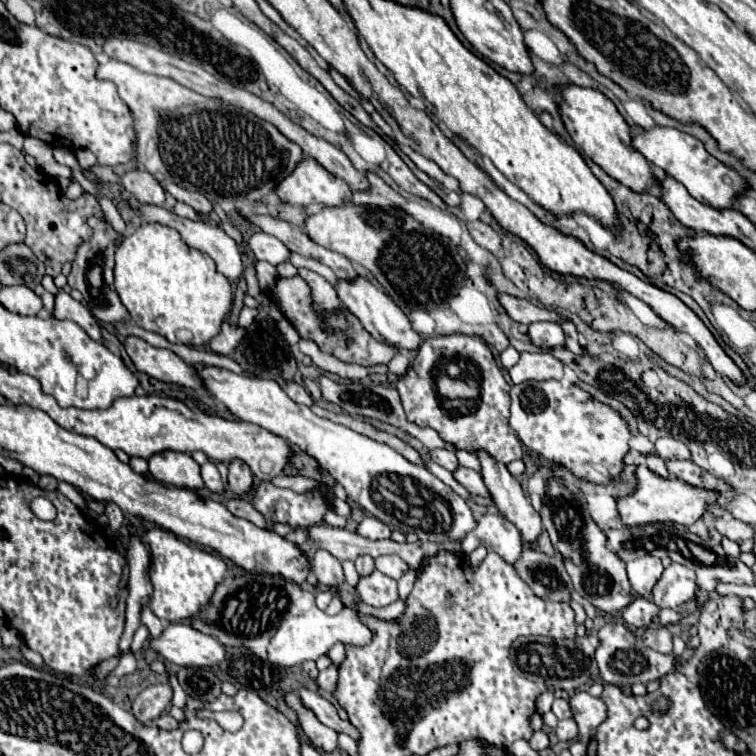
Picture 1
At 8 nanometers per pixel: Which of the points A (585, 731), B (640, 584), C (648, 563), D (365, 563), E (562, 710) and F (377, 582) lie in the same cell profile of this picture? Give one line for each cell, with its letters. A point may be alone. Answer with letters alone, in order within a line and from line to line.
A
B C
D
E
F

